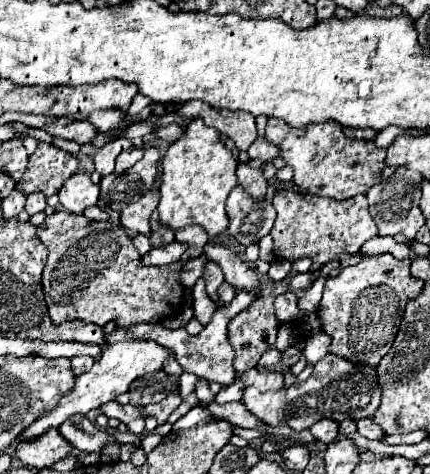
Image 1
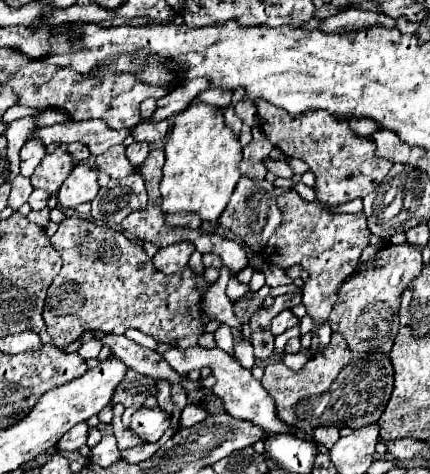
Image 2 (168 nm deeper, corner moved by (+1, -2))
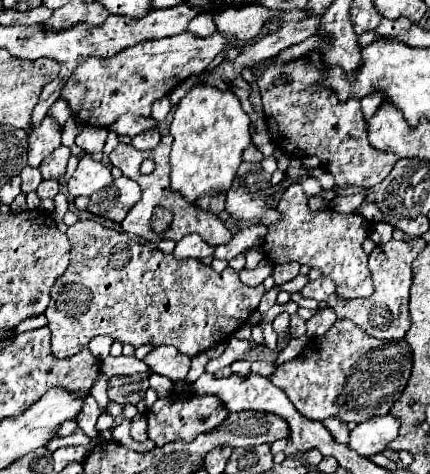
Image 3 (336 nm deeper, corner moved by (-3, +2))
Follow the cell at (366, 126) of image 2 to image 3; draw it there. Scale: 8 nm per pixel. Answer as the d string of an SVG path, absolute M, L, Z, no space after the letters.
M366 96L366 100L360 100L362 102L362 114L364 114L364 120L368 122L376 112L378 108L382 106L382 96Z

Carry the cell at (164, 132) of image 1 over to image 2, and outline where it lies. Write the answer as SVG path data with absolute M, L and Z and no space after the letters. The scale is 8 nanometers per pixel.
M142 120L138 126L134 126L132 136L134 140L146 140L146 142L162 142L162 138L166 138L168 134L168 122L150 122L150 120Z

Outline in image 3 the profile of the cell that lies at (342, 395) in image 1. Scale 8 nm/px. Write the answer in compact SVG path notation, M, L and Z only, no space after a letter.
M336 320L336 324L306 346L306 356L300 354L286 364L276 366L270 382L286 392L294 408L310 418L324 420L338 416L342 422L366 422L374 416L390 412L394 400L402 394L410 378L410 348L404 340L378 340L366 336L350 320Z

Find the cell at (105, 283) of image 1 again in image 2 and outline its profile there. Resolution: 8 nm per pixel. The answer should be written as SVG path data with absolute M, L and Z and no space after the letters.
M66 218L58 232L50 238L52 246L60 252L64 266L60 274L48 288L44 302L44 322L46 330L52 336L56 348L64 350L72 342L76 342L88 330L112 332L116 326L138 328L140 332L152 336L158 344L172 344L180 350L192 348L198 344L198 338L204 334L210 318L204 314L202 298L210 288L210 282L200 274L194 274L190 266L182 268L176 274L164 274L154 268L152 258L144 252L144 248L132 240L128 240L122 232L116 232L106 226L96 226L86 218Z

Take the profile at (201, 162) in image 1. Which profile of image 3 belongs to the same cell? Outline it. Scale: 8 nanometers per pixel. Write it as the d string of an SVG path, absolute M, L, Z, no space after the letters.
M194 86L176 106L174 120L170 124L170 134L174 136L170 152L170 186L174 192L182 194L188 202L198 200L204 194L230 190L238 166L242 164L242 152L250 144L250 118L242 110L240 100L232 92L222 92L214 86Z

